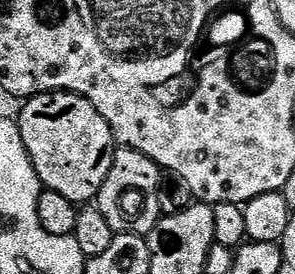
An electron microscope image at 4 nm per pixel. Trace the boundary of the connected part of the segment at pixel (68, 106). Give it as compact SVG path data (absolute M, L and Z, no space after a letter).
M51 91L45 95L33 95L23 104L18 118L20 136L24 142L26 153L38 173L41 184L54 193L62 193L66 201L77 205L88 205L100 194L106 181L106 173L110 173L114 154L114 136L110 125L98 113L90 101L82 95L69 91Z

